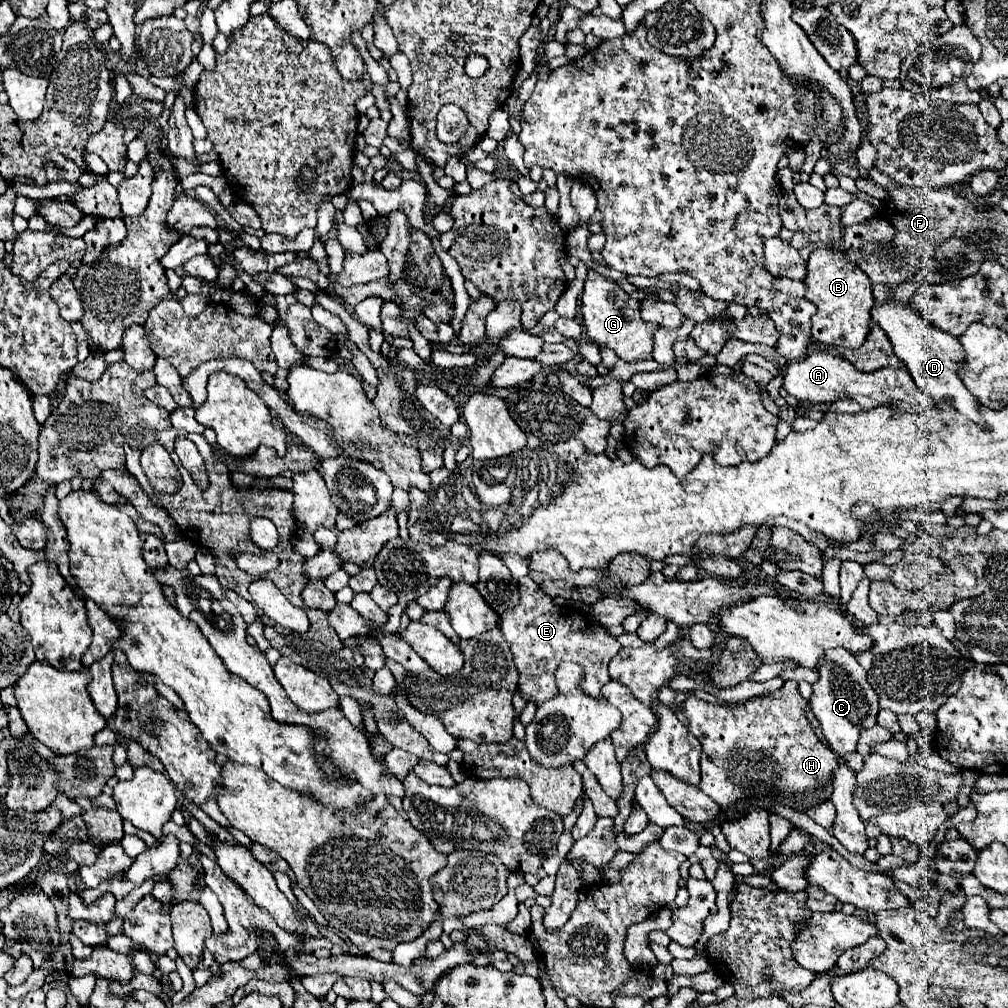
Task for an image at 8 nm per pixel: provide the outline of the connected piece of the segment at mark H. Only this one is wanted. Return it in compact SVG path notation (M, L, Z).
M786 681L778 691L764 697L754 697L742 707L734 709L712 705L690 695L684 701L682 713L688 719L690 733L698 737L702 745L700 789L720 807L732 807L738 799L780 799L780 795L786 797L786 787L790 787L790 797L798 797L822 787L828 779L832 779L838 761L830 747L816 737L810 721L806 719L806 709L810 707L808 703L810 701L798 693L796 681Z

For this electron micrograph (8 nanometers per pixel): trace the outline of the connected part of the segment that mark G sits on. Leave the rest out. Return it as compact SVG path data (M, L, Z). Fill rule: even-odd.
M594 269L588 271L584 291L582 291L582 305L580 305L582 325L592 341L610 347L620 359L628 363L652 359L654 333L660 329L658 325L646 323L640 317L640 307L642 307L642 301L632 299L616 281L602 277Z

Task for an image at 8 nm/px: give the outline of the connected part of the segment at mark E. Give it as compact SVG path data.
M529 576L519 579L518 591L520 603L500 617L500 629L506 643L510 645L514 663L520 671L518 689L524 693L524 697L528 701L534 701L536 705L554 697L558 693L554 683L554 671L560 661L574 661L582 665L586 677L586 681L582 683L584 693L590 693L592 697L602 697L600 689L610 681L608 663L620 649L618 641L608 635L606 629L598 625L590 615L582 611L566 613L562 607L556 607L552 599Z

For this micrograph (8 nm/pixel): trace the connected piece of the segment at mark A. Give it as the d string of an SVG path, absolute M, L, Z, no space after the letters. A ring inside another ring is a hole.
M812 349L812 351L808 351L808 355L804 359L786 363L786 367L782 367L780 371L782 371L782 379L784 379L782 387L800 401L828 403L828 401L836 401L836 399L848 395L848 397L854 397L864 409L892 403L904 411L920 413L920 411L934 407L932 397L924 395L924 391L918 391L918 385L914 383L914 379L910 379L910 373L906 369L886 367L886 369L878 369L874 373L860 373L846 359L830 355L820 349Z

